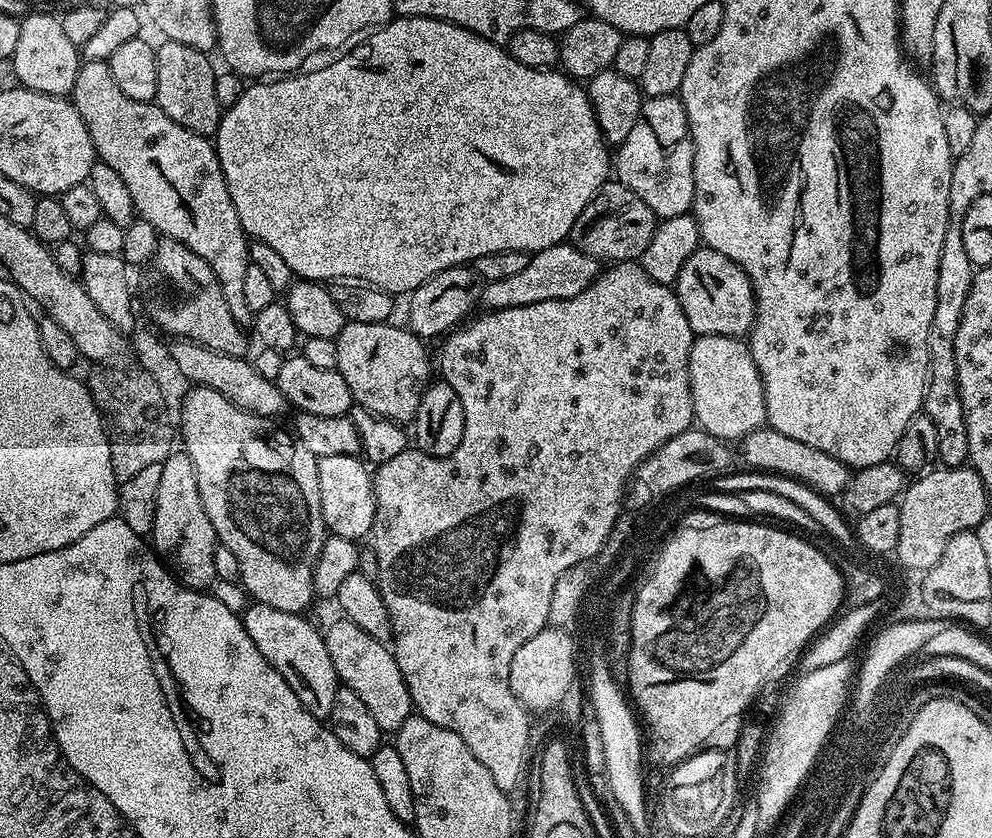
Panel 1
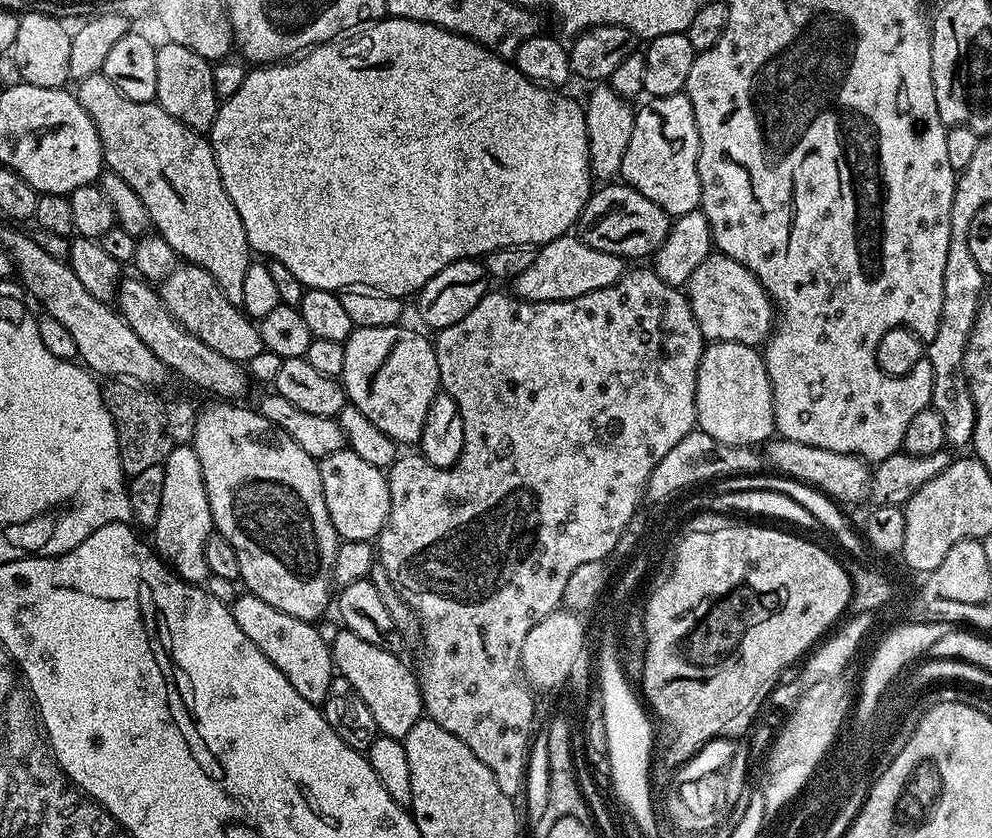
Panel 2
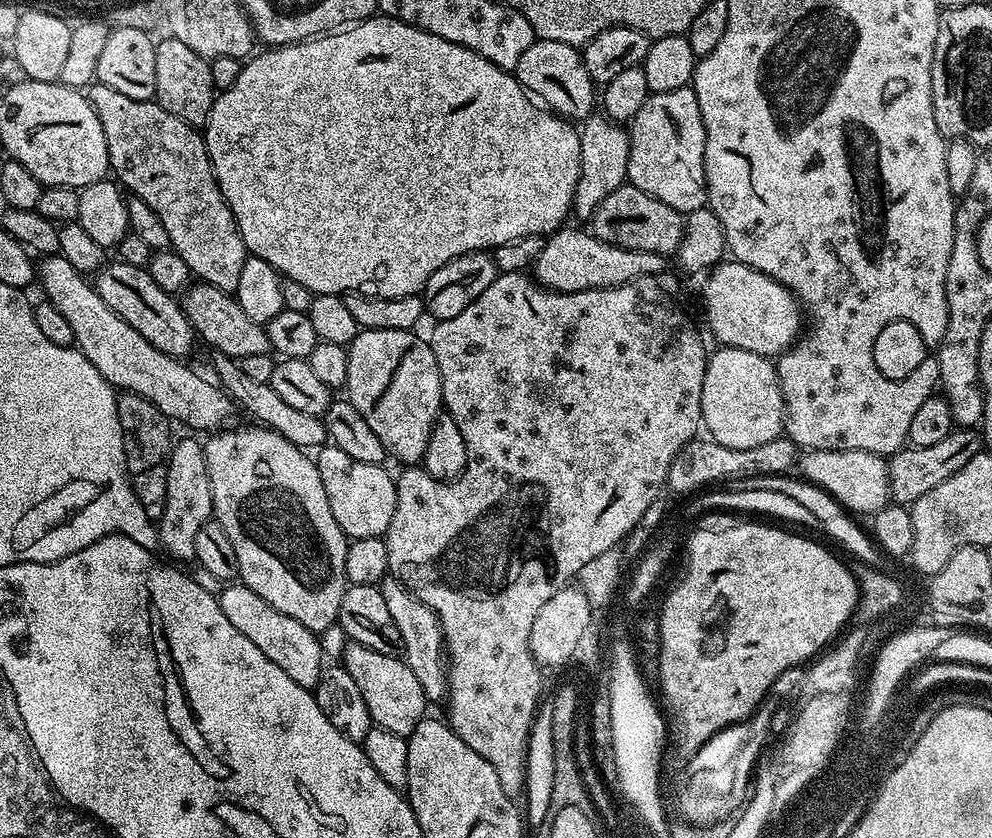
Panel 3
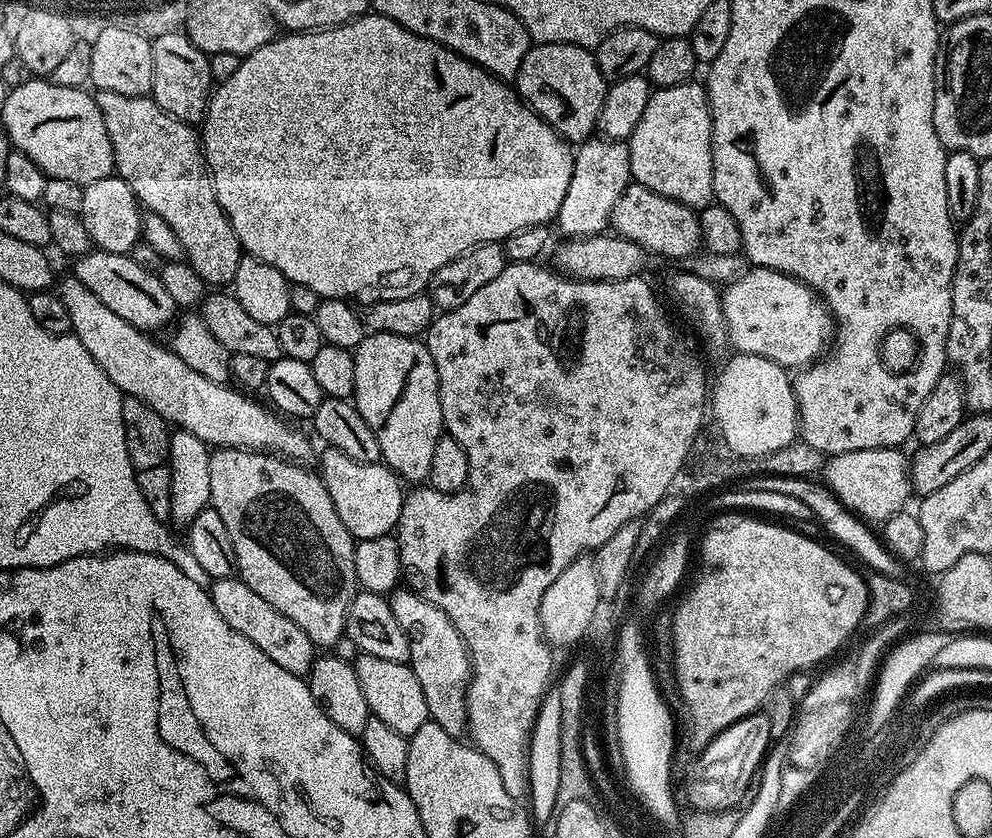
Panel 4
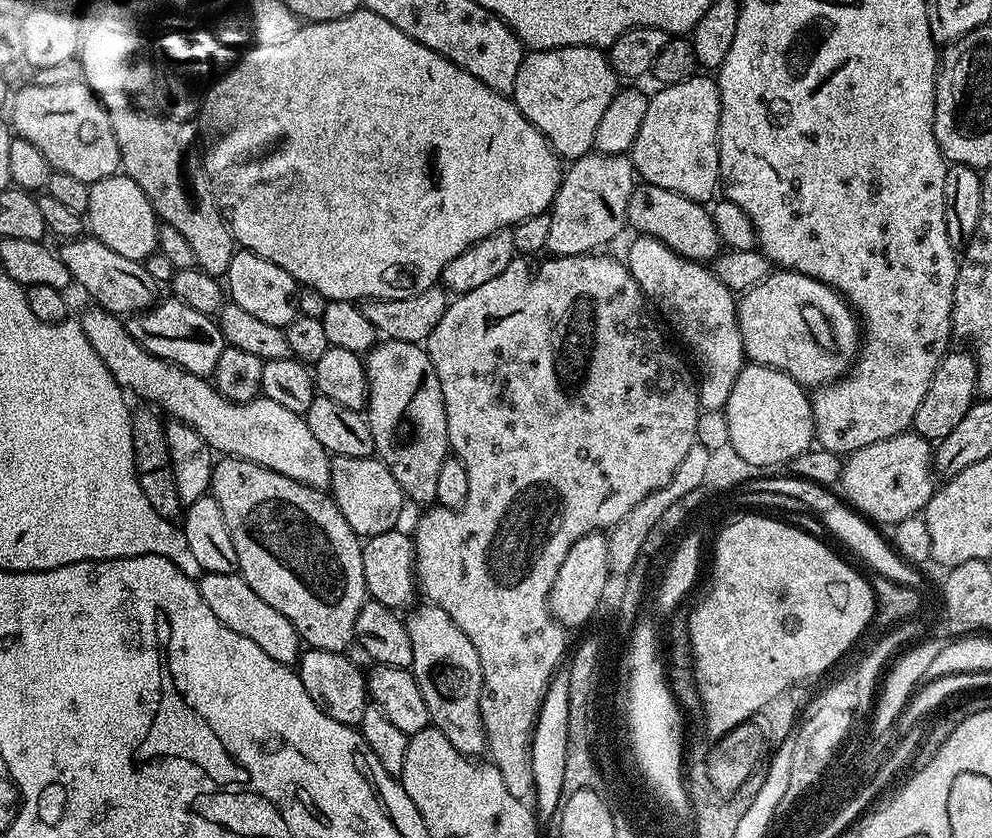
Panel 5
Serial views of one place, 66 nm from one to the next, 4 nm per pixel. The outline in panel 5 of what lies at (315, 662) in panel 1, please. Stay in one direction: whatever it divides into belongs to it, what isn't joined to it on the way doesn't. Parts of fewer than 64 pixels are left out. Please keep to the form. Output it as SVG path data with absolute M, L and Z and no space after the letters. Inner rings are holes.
M206 572L199 577L198 583L202 602L206 602L206 606L210 606L210 610L214 610L214 618L218 618L218 622L222 622L227 628L234 630L234 634L242 634L242 638L250 638L250 642L258 642L258 646L262 646L262 650L266 654L270 654L270 658L274 658L274 662L292 666L299 661L302 641L298 630L294 630L290 618L278 614L278 610L274 610L274 606L262 602L262 598L258 598L258 594L254 594L254 590L250 590L250 586L243 576Z

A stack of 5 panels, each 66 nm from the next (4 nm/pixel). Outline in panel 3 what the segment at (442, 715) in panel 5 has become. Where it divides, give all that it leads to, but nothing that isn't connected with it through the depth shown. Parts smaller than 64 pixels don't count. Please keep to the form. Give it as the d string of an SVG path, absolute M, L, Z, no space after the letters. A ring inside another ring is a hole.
M387 575L378 585L382 599L390 609L390 614L394 618L394 623L398 625L398 634L402 634L404 651L402 659L408 663L410 670L414 670L414 678L424 691L425 701L443 701L448 695L448 673L446 671L446 645L442 626L430 606L418 602L410 590L406 590L399 584L392 575Z

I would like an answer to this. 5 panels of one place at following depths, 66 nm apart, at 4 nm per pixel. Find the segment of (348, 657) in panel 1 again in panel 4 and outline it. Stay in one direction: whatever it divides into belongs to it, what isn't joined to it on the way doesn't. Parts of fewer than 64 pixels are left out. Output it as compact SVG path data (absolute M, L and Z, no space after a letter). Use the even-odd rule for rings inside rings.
M360 652L354 660L358 674L358 683L362 686L362 694L366 697L366 706L375 719L386 722L390 730L398 730L398 734L410 737L418 730L418 726L429 723L430 717L426 698L422 695L422 686L414 675L411 664L390 662L386 658L374 658L374 654Z

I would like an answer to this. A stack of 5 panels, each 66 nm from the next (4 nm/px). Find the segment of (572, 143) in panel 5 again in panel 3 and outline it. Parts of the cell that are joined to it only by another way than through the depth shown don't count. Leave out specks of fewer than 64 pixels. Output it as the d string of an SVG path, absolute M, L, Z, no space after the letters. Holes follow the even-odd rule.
M533 39L532 44L526 46L522 58L518 58L514 75L525 92L531 94L557 116L563 116L569 122L583 122L593 115L592 103L595 100L597 103L598 88L592 83L590 74L586 74L584 58L577 45Z

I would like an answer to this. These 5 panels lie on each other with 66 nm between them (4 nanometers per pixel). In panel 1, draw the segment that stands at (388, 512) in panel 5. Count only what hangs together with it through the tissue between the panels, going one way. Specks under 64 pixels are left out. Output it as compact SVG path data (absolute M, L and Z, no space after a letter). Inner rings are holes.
M333 454L331 458L319 458L318 466L318 502L322 502L324 527L338 538L363 541L372 531L376 499L372 485L373 473L369 465L359 455Z

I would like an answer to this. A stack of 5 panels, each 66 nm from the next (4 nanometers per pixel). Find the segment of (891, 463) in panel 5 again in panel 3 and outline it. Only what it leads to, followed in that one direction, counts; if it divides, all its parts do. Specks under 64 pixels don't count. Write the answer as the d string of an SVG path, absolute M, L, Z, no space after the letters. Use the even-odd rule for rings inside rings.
M808 450L799 457L798 472L810 484L817 484L823 492L828 492L839 502L841 508L849 513L865 512L871 514L882 510L890 503L888 490L888 461L878 454L866 450Z

